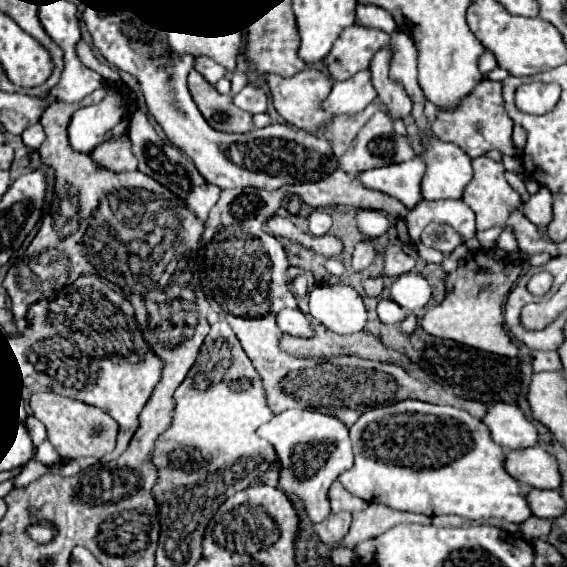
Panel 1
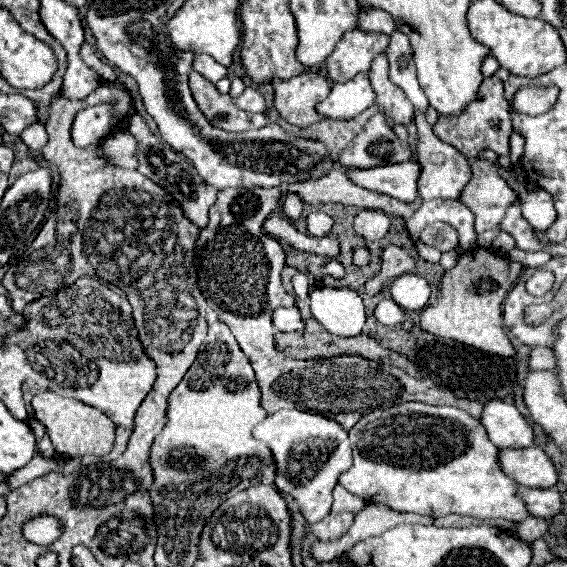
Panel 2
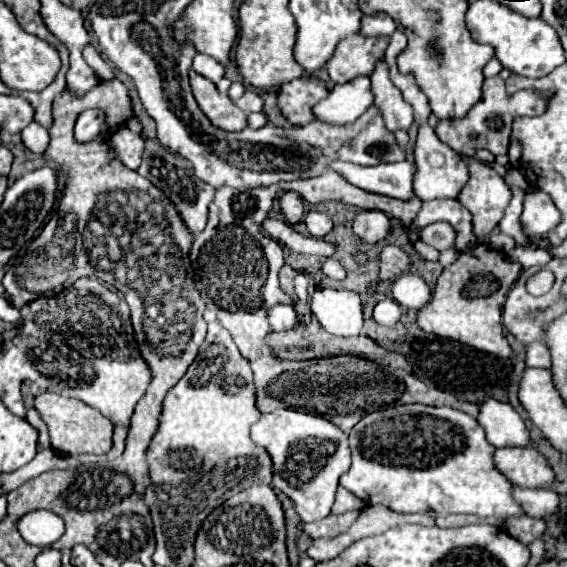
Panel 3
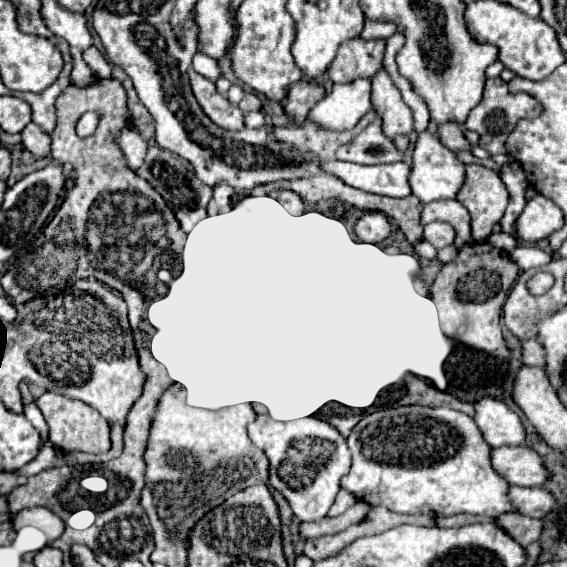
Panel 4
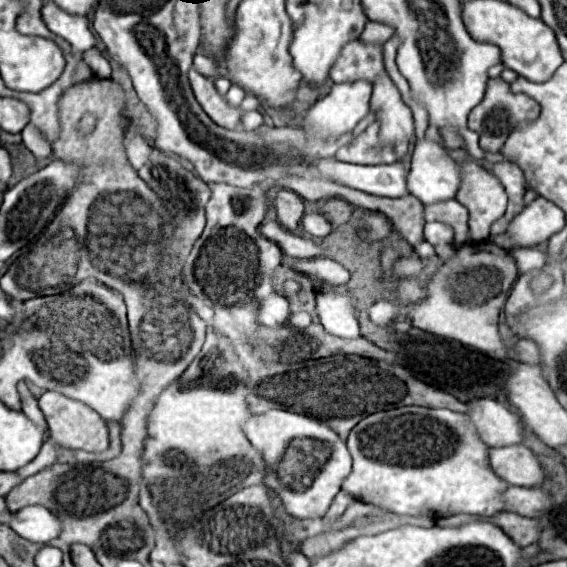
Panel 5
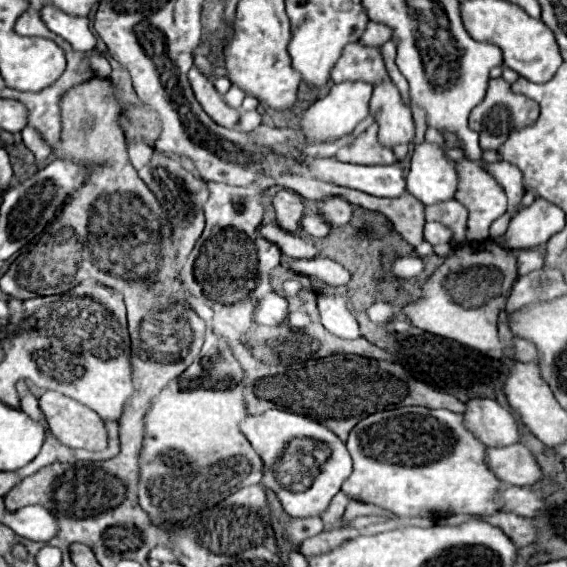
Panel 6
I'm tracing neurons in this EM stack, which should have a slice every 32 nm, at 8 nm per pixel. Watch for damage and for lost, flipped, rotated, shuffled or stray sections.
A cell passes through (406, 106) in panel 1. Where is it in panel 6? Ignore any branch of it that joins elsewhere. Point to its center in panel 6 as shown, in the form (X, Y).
(395, 122)

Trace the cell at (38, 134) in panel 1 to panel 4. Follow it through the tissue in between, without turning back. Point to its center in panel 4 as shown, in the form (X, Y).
(38, 143)

